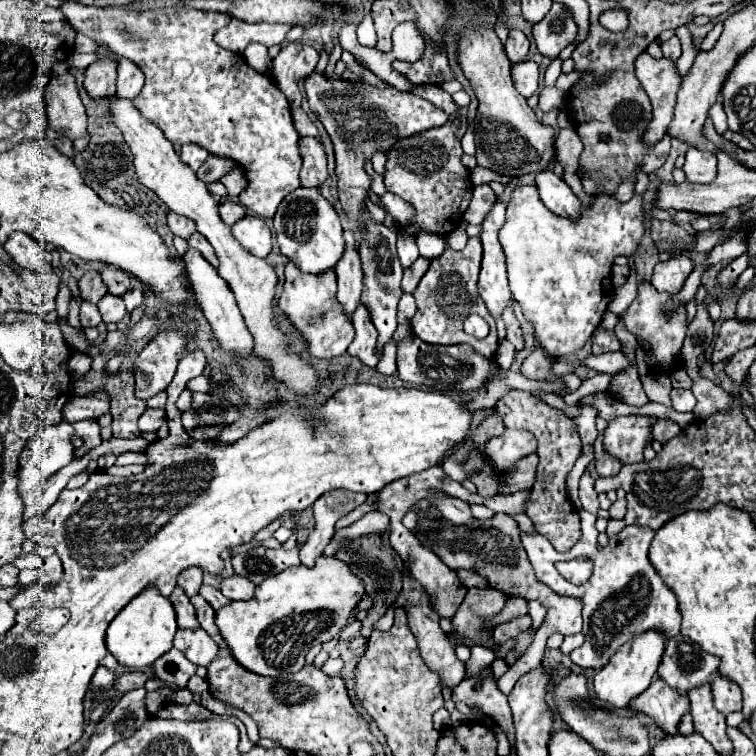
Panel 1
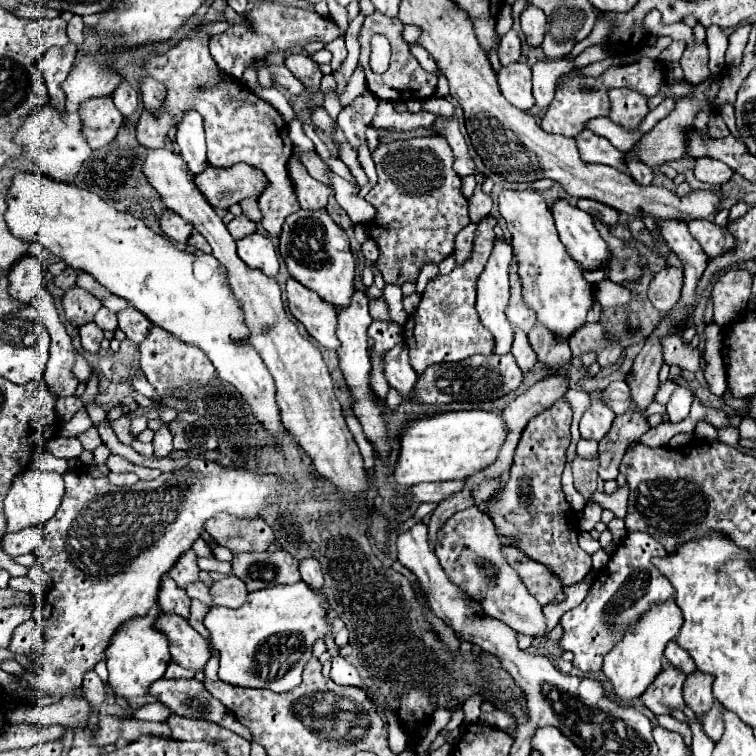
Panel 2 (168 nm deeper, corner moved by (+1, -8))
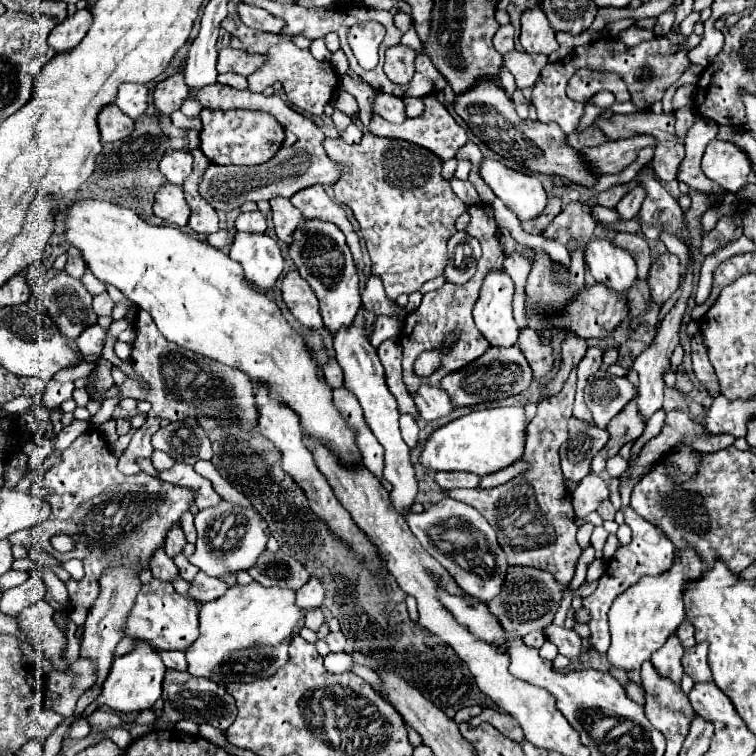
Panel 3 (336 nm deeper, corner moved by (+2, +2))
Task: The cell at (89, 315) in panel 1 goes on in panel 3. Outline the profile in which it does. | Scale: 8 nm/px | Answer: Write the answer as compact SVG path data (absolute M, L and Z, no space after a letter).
M89 326L77 340L75 340L77 348L81 350L83 356L87 354L99 354L103 350L105 344L105 330L101 326Z

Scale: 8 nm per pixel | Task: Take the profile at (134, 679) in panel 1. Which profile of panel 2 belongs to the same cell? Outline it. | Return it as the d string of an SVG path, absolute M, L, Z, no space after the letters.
M160 678L148 688L154 698L158 698L162 704L166 704L174 714L188 716L188 718L202 718L216 722L224 728L230 728L232 732L244 736L250 740L250 732L228 712L198 680L166 680Z

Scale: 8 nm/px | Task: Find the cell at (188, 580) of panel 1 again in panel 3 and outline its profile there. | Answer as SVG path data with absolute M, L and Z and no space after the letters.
M179 524L171 526L171 534L167 534L167 542L163 544L167 556L169 556L169 558L175 558L177 554L181 554L181 550L183 550L185 544L187 544L187 542L185 542L185 536L183 536L181 526L179 526Z

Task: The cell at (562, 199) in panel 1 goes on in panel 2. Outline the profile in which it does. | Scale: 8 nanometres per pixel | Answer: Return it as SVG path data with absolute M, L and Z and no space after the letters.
M558 198L550 208L556 230L568 254L584 264L584 268L608 268L612 258L606 242L600 238L592 224L592 216L580 208L574 208L568 200Z

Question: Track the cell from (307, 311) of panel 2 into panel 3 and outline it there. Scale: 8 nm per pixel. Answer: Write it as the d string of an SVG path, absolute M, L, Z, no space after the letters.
M297 270L285 274L281 292L283 292L283 300L285 300L287 308L301 324L305 324L307 328L315 328L315 330L323 328L317 298L315 298L311 286L299 276Z

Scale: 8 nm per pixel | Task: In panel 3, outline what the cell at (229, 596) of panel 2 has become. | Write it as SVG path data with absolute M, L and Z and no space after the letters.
M199 572L191 584L191 598L197 602L209 602L225 594L227 584L219 578L209 578L207 574Z

